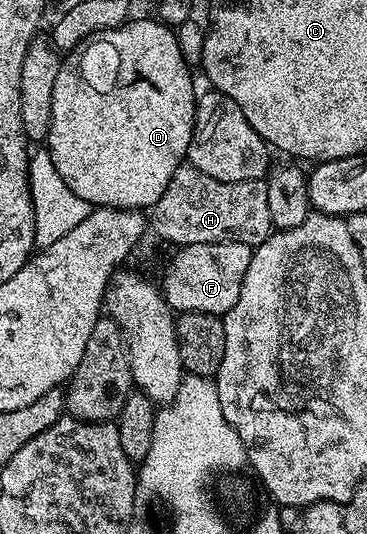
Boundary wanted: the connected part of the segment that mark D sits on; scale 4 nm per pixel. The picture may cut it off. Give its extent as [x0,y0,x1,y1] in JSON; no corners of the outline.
[45,19,197,210]

